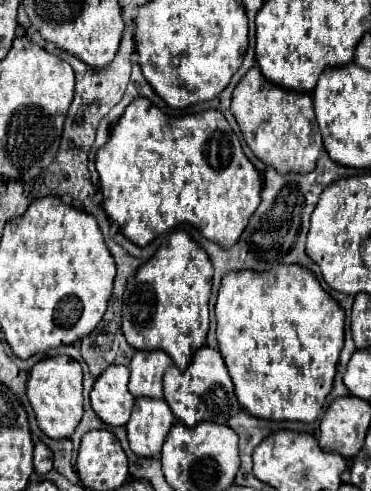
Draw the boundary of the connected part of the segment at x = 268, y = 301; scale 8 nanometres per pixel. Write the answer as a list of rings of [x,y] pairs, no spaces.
[[[279,264],[274,271],[264,271],[264,273],[256,273],[256,271],[232,271],[224,275],[224,281],[220,283],[220,293],[218,293],[218,301],[216,301],[216,337],[220,343],[220,353],[224,357],[224,361],[228,363],[228,371],[230,377],[234,381],[236,387],[236,397],[240,401],[240,405],[244,409],[248,409],[254,417],[268,417],[274,421],[314,421],[324,405],[326,395],[332,389],[334,383],[334,375],[336,375],[336,363],[338,363],[338,355],[342,351],[342,343],[344,343],[344,309],[320,287],[318,279],[314,277],[312,271],[304,269],[298,264]]]

